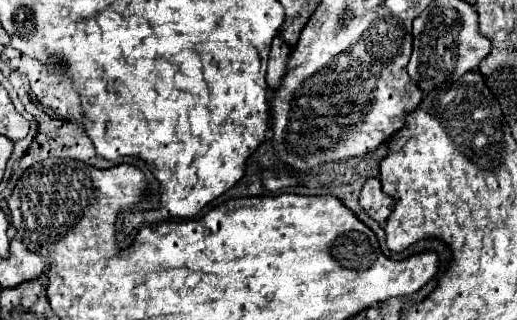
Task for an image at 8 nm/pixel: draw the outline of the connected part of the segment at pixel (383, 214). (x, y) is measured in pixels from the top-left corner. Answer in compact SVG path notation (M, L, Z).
M371 178L369 182L365 182L365 186L363 186L361 194L359 194L359 204L379 224L383 224L389 218L389 214L391 214L391 210L395 206L393 198L389 198L381 190L381 182L377 178Z

